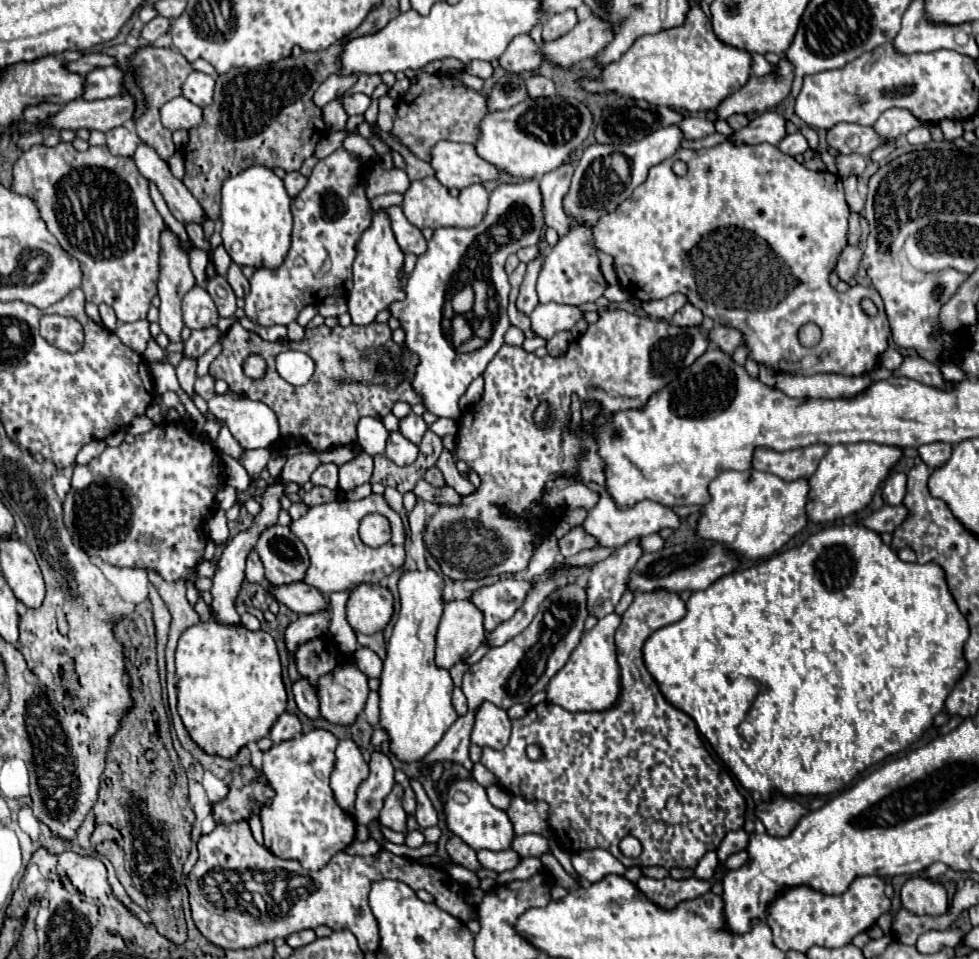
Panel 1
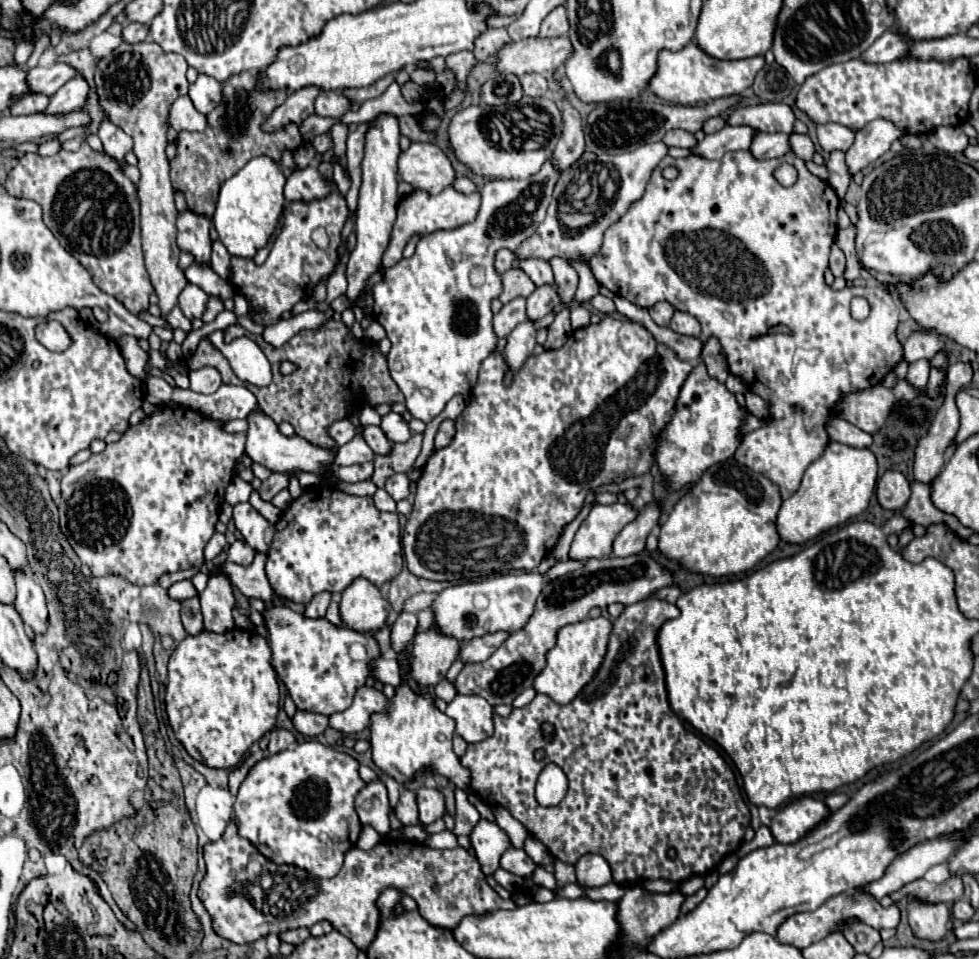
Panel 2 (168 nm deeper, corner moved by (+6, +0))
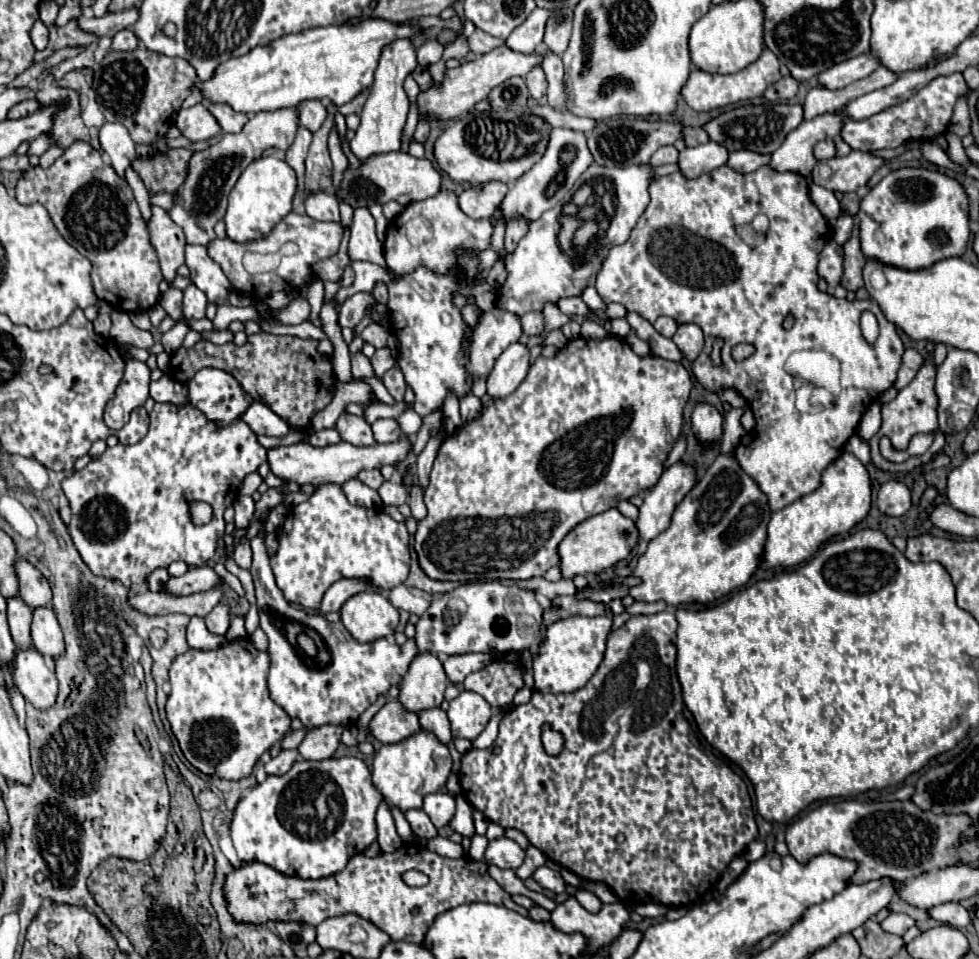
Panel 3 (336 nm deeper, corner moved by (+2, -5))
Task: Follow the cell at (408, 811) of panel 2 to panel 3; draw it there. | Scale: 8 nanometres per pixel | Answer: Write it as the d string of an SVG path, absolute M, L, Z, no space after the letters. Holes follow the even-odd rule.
M412 809L412 811L408 811L408 813L406 813L406 819L408 819L412 831L414 831L420 839L430 839L430 837L436 837L436 835L438 835L438 831L436 831L436 827L432 825L430 817L428 817L422 809Z

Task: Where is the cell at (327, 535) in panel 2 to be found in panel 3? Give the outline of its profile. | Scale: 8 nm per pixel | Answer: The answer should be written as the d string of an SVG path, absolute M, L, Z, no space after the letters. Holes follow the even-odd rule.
M324 483L306 501L294 505L288 511L286 523L278 529L278 553L270 559L270 567L276 577L276 585L284 593L288 603L300 605L304 609L318 609L322 595L332 583L344 577L366 577L372 581L374 589L388 591L402 585L410 571L410 535L404 523L394 521L384 511L356 507L348 503L342 485Z

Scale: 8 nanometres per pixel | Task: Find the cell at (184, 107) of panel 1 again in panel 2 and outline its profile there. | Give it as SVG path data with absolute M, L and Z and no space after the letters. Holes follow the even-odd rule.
M180 96L170 106L170 126L176 132L180 132L180 130L202 132L206 128L206 116L194 108L194 104L188 96Z

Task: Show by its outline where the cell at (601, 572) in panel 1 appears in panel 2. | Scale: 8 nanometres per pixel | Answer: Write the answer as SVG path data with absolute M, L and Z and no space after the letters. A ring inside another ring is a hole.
M650 504L644 510L640 510L638 518L628 526L624 526L624 530L614 540L612 556L626 558L626 556L640 554L646 546L646 536L658 524L658 518L660 518L660 508L656 504Z

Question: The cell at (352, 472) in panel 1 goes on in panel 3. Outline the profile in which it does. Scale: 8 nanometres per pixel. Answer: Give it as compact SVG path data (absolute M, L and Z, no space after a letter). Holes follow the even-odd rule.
M372 469L372 471L360 471L360 473L358 473L358 479L360 479L362 483L366 483L368 487L372 487L372 489L378 489L378 487L384 483L384 477L380 475L378 469Z

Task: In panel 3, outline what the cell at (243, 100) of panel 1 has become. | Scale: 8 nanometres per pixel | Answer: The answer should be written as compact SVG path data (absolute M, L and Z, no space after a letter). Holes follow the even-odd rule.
M168 149L166 153L154 153L146 159L134 159L132 169L140 175L150 195L174 193L186 179L186 165L190 157L190 149Z

